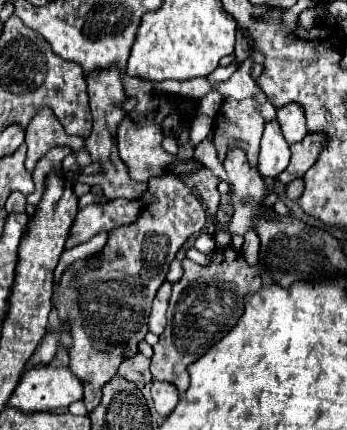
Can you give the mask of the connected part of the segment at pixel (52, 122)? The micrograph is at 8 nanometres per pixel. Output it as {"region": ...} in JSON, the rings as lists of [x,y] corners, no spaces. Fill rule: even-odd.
{"region":[[[50,108],[38,110],[38,114],[30,120],[26,144],[28,144],[26,154],[28,170],[32,170],[40,160],[40,156],[46,154],[52,146],[72,146],[72,150],[76,150],[74,156],[78,164],[88,166],[88,154],[84,154],[84,140],[80,136],[68,136]]]}

